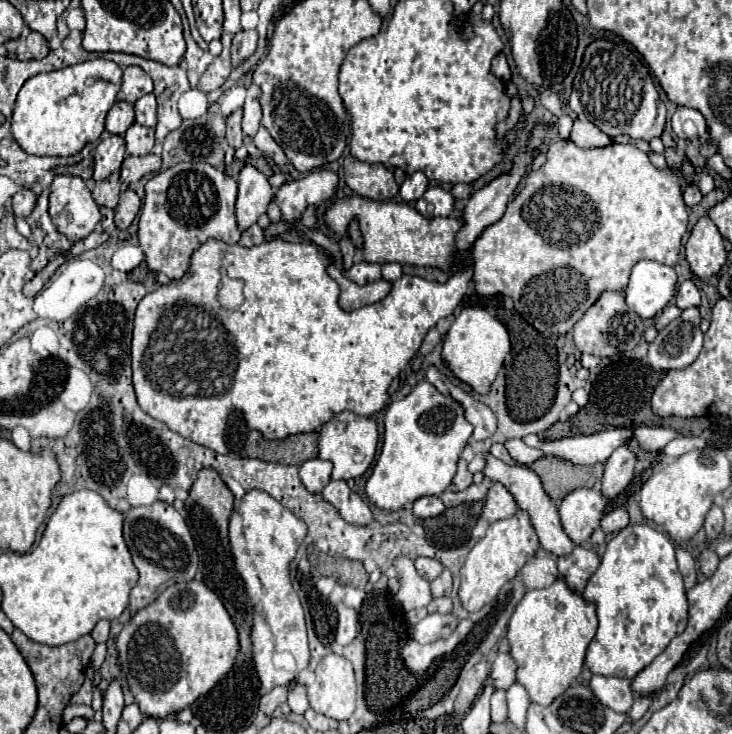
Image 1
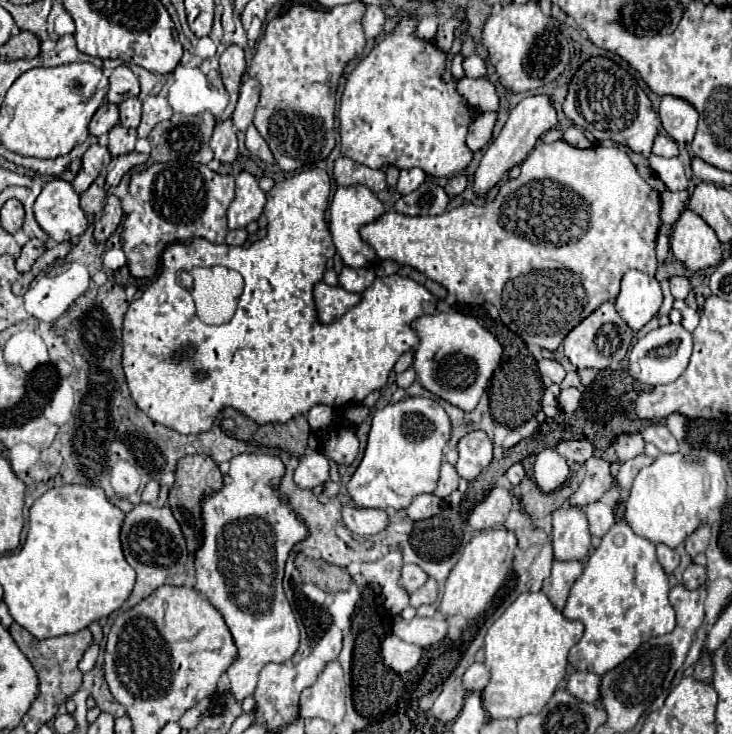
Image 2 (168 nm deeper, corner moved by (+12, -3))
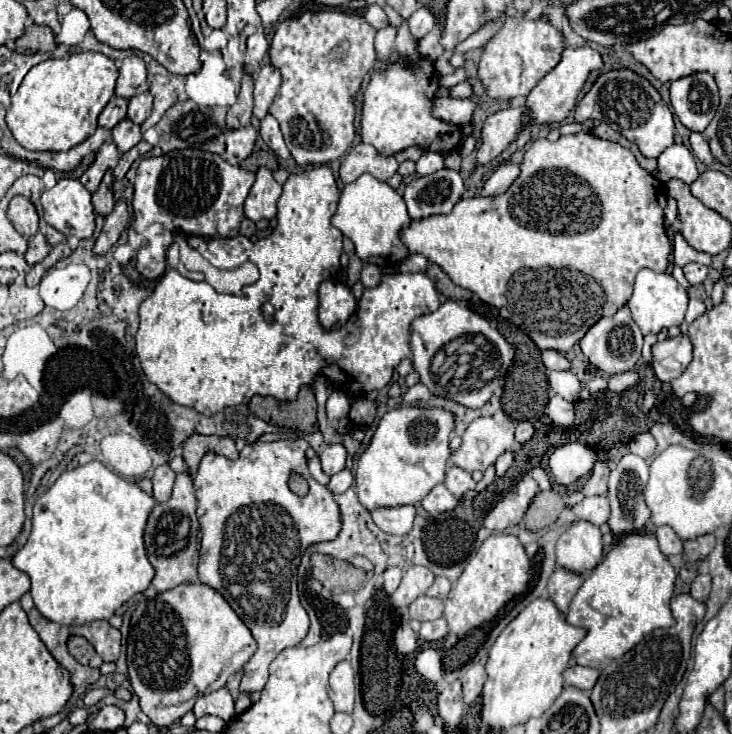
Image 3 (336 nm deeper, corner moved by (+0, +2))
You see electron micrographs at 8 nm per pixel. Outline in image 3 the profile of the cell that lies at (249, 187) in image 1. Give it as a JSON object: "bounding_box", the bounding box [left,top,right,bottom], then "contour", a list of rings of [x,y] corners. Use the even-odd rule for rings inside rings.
{"bounding_box":[244,168,282,222],"contour":[[[260,168],[256,172],[256,182],[244,202],[244,214],[252,222],[258,222],[262,218],[270,220],[276,216],[276,202],[282,194],[282,186],[272,178],[272,172],[268,168]]]}

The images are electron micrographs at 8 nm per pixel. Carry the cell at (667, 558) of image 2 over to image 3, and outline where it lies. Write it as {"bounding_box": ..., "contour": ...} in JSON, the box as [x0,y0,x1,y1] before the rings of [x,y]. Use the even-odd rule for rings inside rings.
{"bounding_box":[656,526,684,556],"contour":[[[662,526],[656,530],[656,536],[658,536],[658,542],[660,542],[660,550],[666,554],[666,556],[674,556],[674,554],[682,554],[684,546],[682,546],[682,540],[676,536],[676,532],[668,526]]]}

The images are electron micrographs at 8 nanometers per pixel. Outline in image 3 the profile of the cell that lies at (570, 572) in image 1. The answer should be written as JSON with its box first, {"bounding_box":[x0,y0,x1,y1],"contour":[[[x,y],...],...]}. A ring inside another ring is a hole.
{"bounding_box":[548,566,586,614],"contour":[[[558,566],[554,570],[554,574],[550,576],[550,580],[548,580],[548,594],[556,602],[556,606],[560,608],[562,614],[568,614],[568,606],[570,606],[574,594],[578,592],[578,588],[582,586],[584,578],[586,578],[584,574],[566,570],[562,566]]]}

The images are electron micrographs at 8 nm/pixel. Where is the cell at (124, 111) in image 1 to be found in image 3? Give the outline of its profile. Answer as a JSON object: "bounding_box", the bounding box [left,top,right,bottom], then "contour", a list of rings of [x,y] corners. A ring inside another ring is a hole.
{"bounding_box":[98,96,128,128],"contour":[[[114,96],[106,104],[106,108],[102,110],[102,114],[98,118],[98,126],[102,126],[102,128],[114,128],[118,122],[122,122],[126,118],[126,110],[128,110],[128,100]]]}

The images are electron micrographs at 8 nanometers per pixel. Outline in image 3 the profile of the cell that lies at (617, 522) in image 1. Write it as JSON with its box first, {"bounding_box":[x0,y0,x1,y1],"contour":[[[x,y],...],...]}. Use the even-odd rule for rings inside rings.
{"bounding_box":[572,496,610,526],"contour":[[[606,496],[584,498],[580,504],[576,504],[572,508],[572,512],[576,514],[576,518],[584,518],[584,520],[600,526],[600,524],[606,524],[610,518],[610,502]]]}

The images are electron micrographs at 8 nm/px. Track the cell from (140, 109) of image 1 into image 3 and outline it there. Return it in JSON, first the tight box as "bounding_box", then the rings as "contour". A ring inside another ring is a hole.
{"bounding_box":[128,92,152,124],"contour":[[[142,92],[134,98],[128,100],[128,118],[134,124],[142,124],[152,112],[152,94],[150,92]]]}

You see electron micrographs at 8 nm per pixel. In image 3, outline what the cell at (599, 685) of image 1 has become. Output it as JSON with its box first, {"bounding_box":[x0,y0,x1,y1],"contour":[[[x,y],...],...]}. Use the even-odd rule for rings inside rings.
{"bounding_box":[564,666,600,690],"contour":[[[570,666],[564,672],[566,684],[570,684],[574,688],[580,688],[580,690],[592,690],[598,676],[600,676],[600,670],[586,668],[586,666]]]}

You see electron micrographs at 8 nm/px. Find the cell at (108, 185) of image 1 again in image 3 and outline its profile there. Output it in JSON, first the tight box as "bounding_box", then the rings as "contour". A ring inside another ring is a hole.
{"bounding_box":[92,170,114,216],"contour":[[[108,170],[108,174],[104,174],[98,190],[92,194],[92,204],[94,204],[94,210],[96,214],[102,214],[102,216],[108,216],[114,208],[114,192],[112,192],[112,182],[114,182],[114,176],[112,172]]]}

